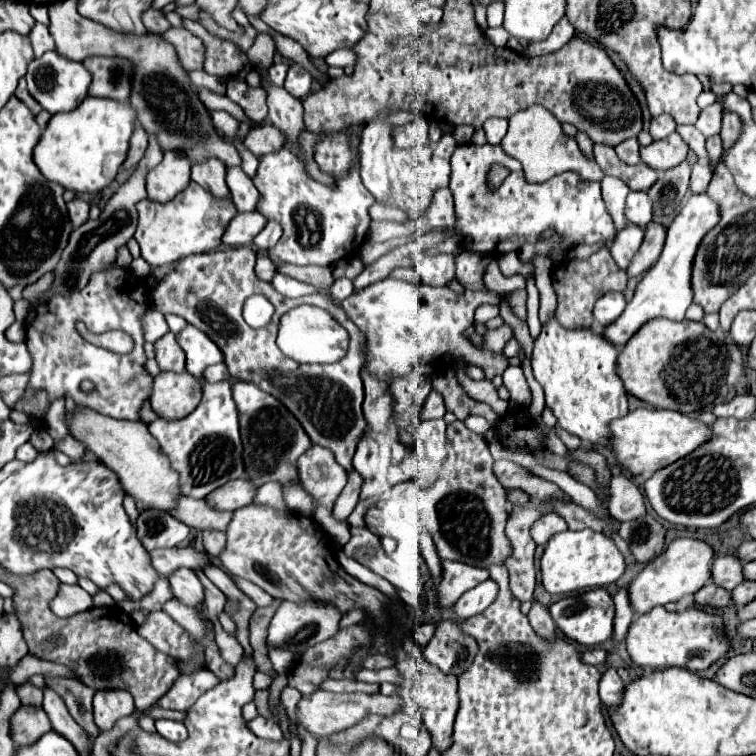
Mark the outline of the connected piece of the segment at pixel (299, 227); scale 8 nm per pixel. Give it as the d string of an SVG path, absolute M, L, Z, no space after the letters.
M283 148L259 158L253 182L261 194L257 210L265 218L277 220L283 226L283 236L269 250L269 258L275 266L285 262L295 266L333 266L353 250L355 238L365 238L367 234L371 222L367 210L375 198L361 182L359 162L355 162L345 178L337 180L335 188L329 188L307 176L303 164Z

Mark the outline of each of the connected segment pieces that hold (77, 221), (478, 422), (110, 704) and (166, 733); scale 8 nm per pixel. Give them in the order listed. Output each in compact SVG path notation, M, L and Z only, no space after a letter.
M73 198L67 204L67 210L69 210L69 218L73 222L73 228L85 224L87 218L89 218L89 204L85 200L81 200L81 198Z
M471 416L465 420L465 426L471 430L471 432L477 432L481 436L485 436L485 432L491 428L491 424L485 420L485 418L479 418L479 416Z
M101 690L93 698L95 724L99 730L111 730L119 718L131 716L135 710L133 698L125 690Z
M157 720L155 722L157 726L157 732L165 738L165 740L171 740L171 742L179 742L179 740L185 740L187 738L187 728L183 722L175 722L175 720Z

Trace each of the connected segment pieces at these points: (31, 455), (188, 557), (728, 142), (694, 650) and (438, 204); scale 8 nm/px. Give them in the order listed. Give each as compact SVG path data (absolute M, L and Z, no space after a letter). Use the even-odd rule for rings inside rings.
M25 442L17 450L17 460L21 460L21 462L33 462L37 456L39 456L39 452L35 450L35 446L31 442Z
M167 548L167 550L151 550L149 552L151 566L159 578L167 578L177 568L199 568L209 564L209 556L205 552L195 552L193 548Z
M723 112L723 128L721 128L720 133L723 153L735 144L741 132L743 132L741 118L737 114L733 114L733 112Z
M691 606L683 612L667 612L665 608L653 608L651 612L637 616L629 626L627 650L637 666L645 666L651 670L677 666L691 672L703 672L731 650L731 644L725 640L725 634L717 628L717 624L721 622L721 616L699 610L697 606ZM701 616L709 616L709 624L701 624Z
M441 188L433 194L433 202L421 222L423 232L427 232L431 228L439 228L439 226L451 228L453 224L455 224L455 204L451 198L451 190Z

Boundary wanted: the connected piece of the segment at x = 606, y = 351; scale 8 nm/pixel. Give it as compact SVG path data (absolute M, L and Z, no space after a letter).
M555 314L545 324L541 324L541 334L535 338L531 368L535 380L545 390L547 408L555 414L561 428L565 428L571 434L577 434L585 442L595 444L601 438L607 442L609 422L627 414L627 392L617 374L617 358L619 358L619 350L611 342L607 342L607 338L593 332L591 328L573 328L573 330L563 328L557 322Z

